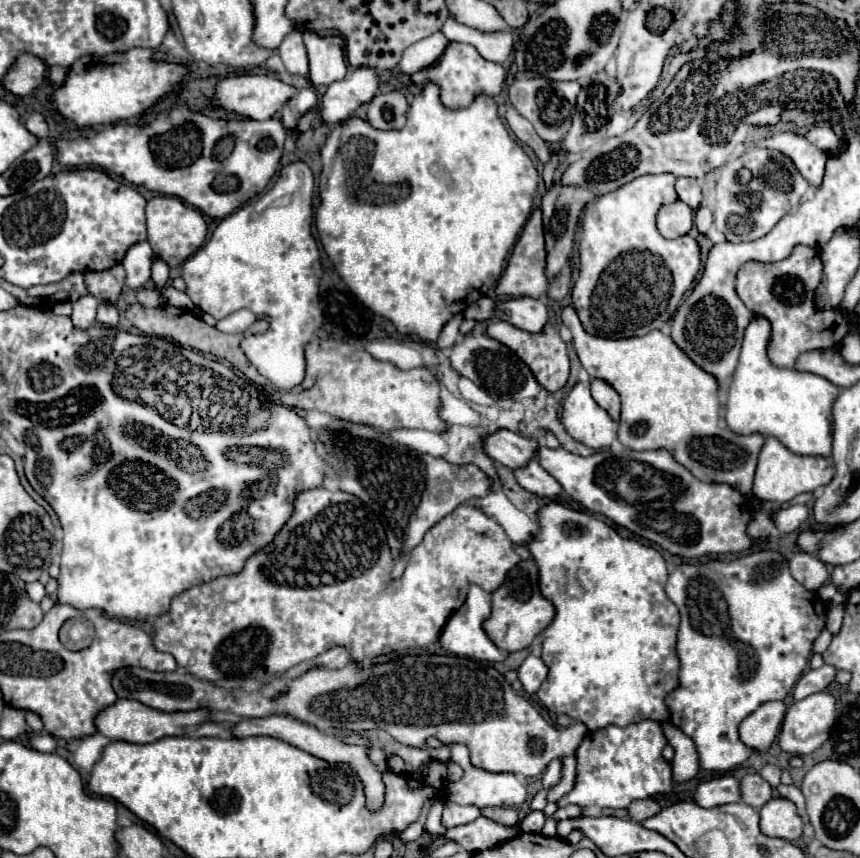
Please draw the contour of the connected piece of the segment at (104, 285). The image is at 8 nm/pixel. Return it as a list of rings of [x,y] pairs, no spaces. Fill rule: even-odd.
[[[119,263],[105,271],[87,271],[85,283],[87,283],[87,289],[91,295],[99,297],[105,303],[115,303],[121,293],[121,287],[125,283],[125,269]]]

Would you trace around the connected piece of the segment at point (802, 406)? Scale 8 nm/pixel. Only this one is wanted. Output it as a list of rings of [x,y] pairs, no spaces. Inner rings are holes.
[[[755,317],[745,331],[741,357],[729,389],[725,415],[729,429],[739,435],[761,433],[763,437],[775,437],[797,455],[829,457],[833,439],[831,407],[839,389],[825,377],[773,365],[767,357],[769,339],[771,323],[765,317]]]

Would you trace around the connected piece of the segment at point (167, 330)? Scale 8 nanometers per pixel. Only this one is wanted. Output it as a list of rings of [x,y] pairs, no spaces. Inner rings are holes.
[[[133,305],[127,309],[127,319],[139,329],[143,331],[145,335],[159,335],[159,337],[169,337],[173,341],[177,341],[179,345],[183,347],[191,347],[191,349],[197,349],[201,353],[209,353],[209,355],[215,355],[219,359],[227,359],[235,369],[239,369],[249,381],[257,383],[257,369],[249,363],[249,359],[243,355],[243,351],[239,349],[239,343],[243,339],[243,333],[235,333],[235,335],[227,335],[227,333],[221,333],[217,331],[215,327],[207,325],[201,317],[193,315],[191,311],[185,311],[185,309],[177,309],[177,307],[171,307],[171,305],[161,305],[161,307],[155,307],[155,309],[145,309],[143,305]]]

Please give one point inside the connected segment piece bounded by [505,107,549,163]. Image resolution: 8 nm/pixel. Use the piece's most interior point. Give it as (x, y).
(519, 125)

